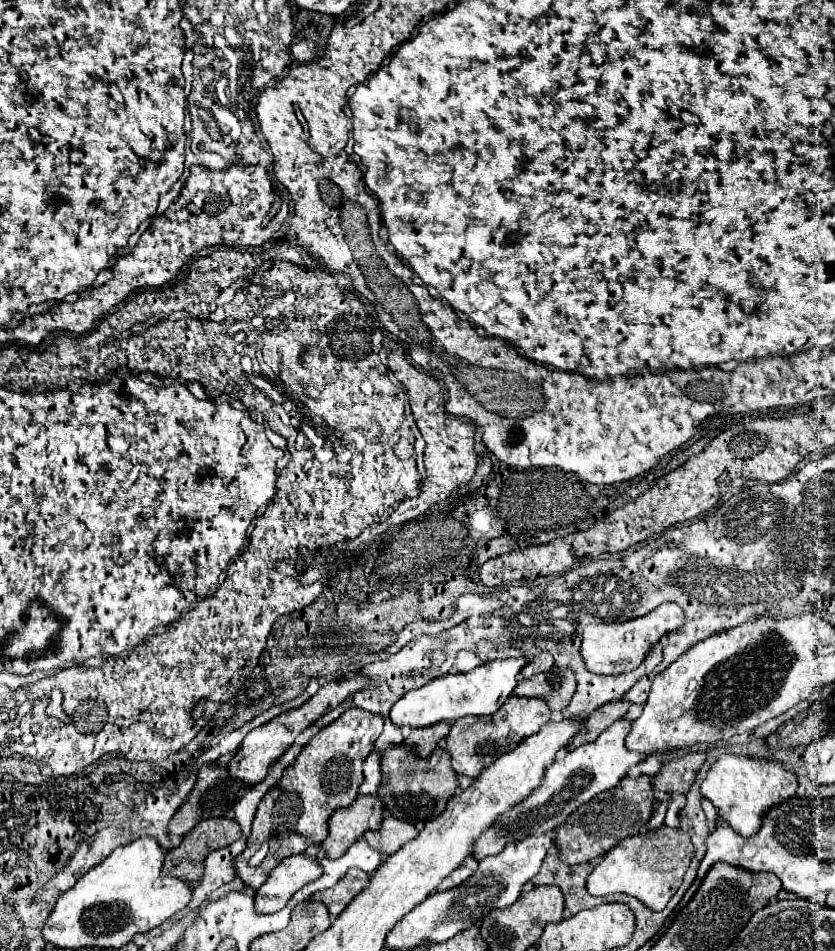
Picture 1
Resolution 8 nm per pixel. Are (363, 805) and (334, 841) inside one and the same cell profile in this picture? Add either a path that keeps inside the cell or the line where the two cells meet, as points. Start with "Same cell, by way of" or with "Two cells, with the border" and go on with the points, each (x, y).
Same cell, by way of (346, 821)

